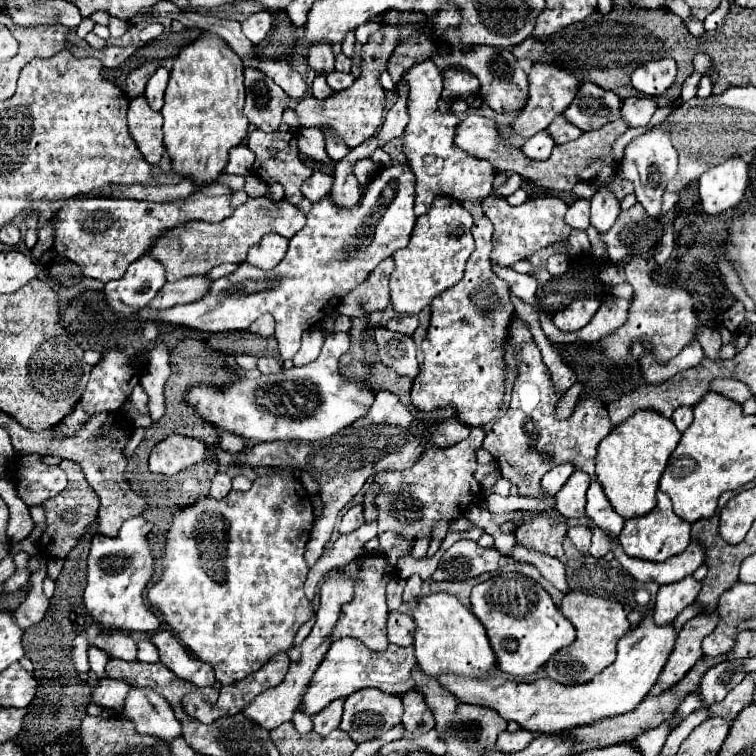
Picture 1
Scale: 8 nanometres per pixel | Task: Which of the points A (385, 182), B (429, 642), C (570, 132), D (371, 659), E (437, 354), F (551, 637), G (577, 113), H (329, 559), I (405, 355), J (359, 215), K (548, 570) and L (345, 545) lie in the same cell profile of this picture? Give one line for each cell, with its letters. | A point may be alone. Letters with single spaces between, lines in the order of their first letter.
A J
B
C
D
E
F
G
H L
I
K

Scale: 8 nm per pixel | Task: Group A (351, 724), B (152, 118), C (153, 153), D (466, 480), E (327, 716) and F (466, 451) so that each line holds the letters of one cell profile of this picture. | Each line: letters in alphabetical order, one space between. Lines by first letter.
A
B C
D F
E

